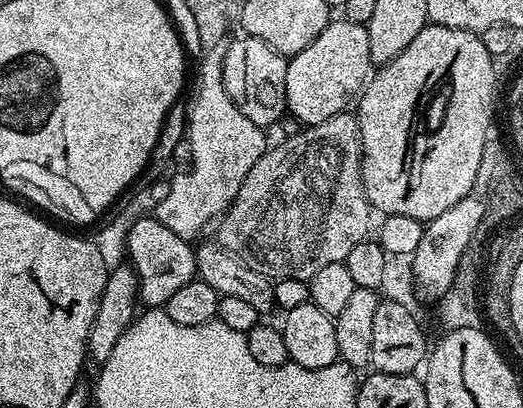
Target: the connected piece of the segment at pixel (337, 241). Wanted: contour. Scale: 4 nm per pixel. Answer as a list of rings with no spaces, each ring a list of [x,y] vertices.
[[[344,111],[325,119],[325,123],[300,128],[298,130],[300,133],[285,138],[280,145],[272,144],[264,151],[261,159],[257,159],[257,163],[253,163],[253,167],[249,167],[249,175],[245,175],[245,183],[241,183],[241,191],[237,191],[227,212],[218,218],[219,238],[217,238],[217,244],[219,248],[224,249],[227,253],[232,253],[234,257],[241,259],[249,267],[253,267],[253,271],[272,279],[297,279],[310,282],[311,277],[317,275],[317,271],[321,271],[321,267],[325,267],[329,263],[346,261],[349,251],[353,251],[353,247],[357,247],[357,243],[361,243],[368,236],[367,228],[370,227],[371,216],[373,216],[371,204],[367,202],[367,196],[363,190],[363,177],[359,174],[361,171],[359,122],[352,114],[351,117],[349,114],[350,112]]]

